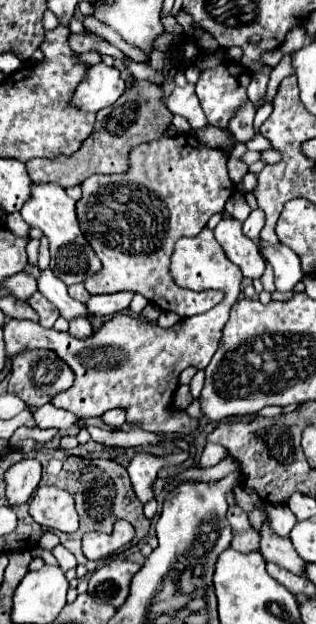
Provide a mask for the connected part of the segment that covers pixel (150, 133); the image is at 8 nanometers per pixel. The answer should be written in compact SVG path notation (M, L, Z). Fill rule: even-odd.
M135 81L125 93L109 107L97 111L97 121L93 133L83 141L77 153L55 159L31 159L25 163L31 181L55 181L65 189L71 185L83 183L93 173L123 173L127 169L127 153L139 143L147 143L165 133L169 123L173 121L173 113L167 109L163 101L163 89L151 81ZM153 113L153 125L151 125Z

